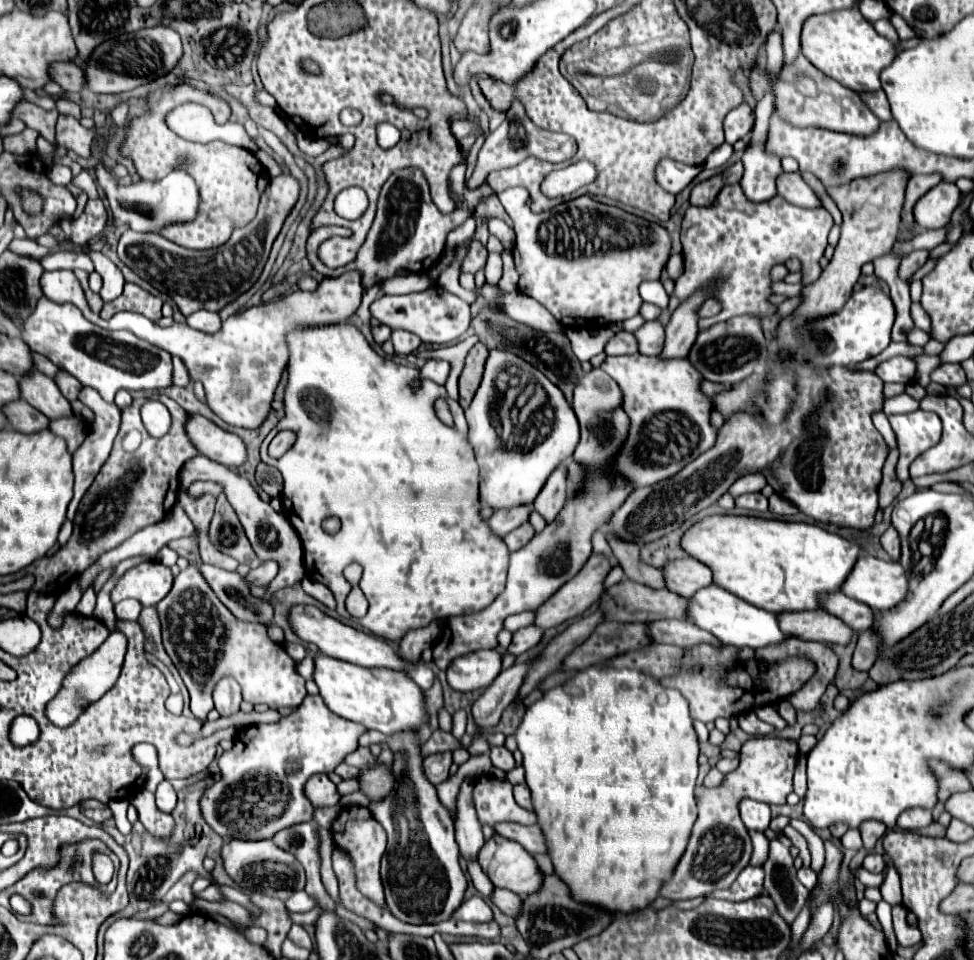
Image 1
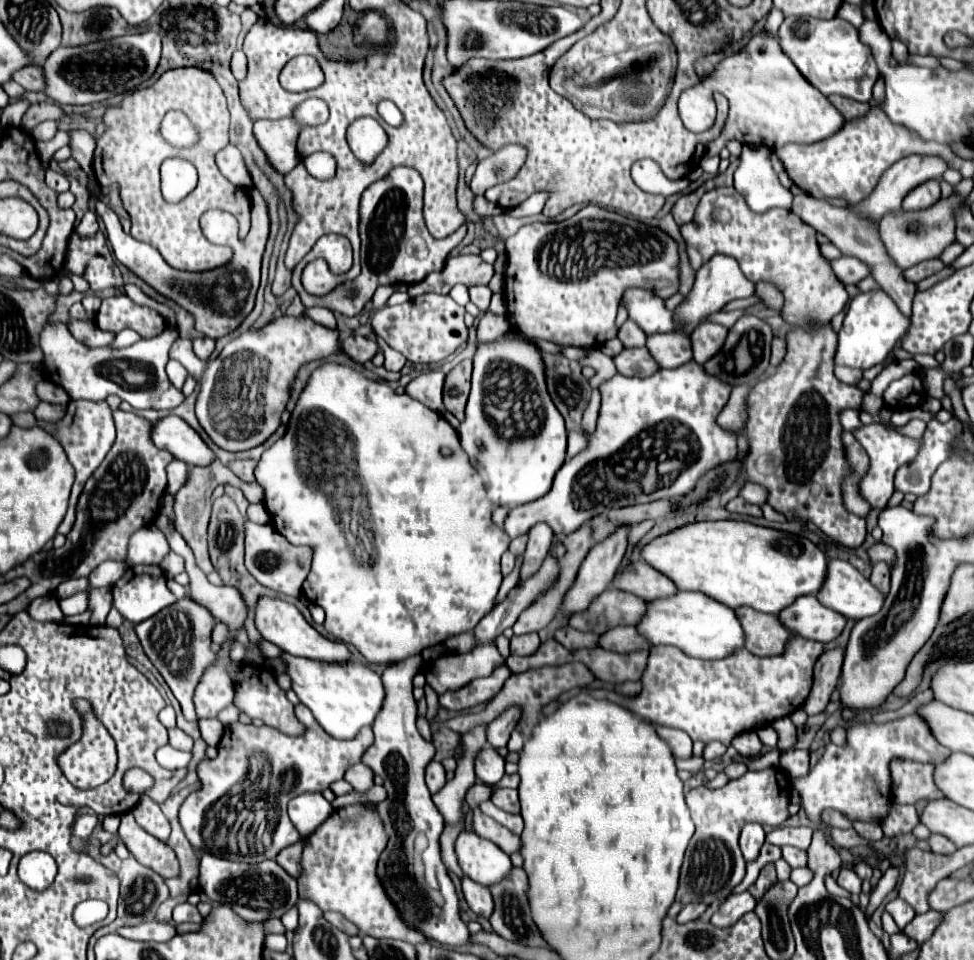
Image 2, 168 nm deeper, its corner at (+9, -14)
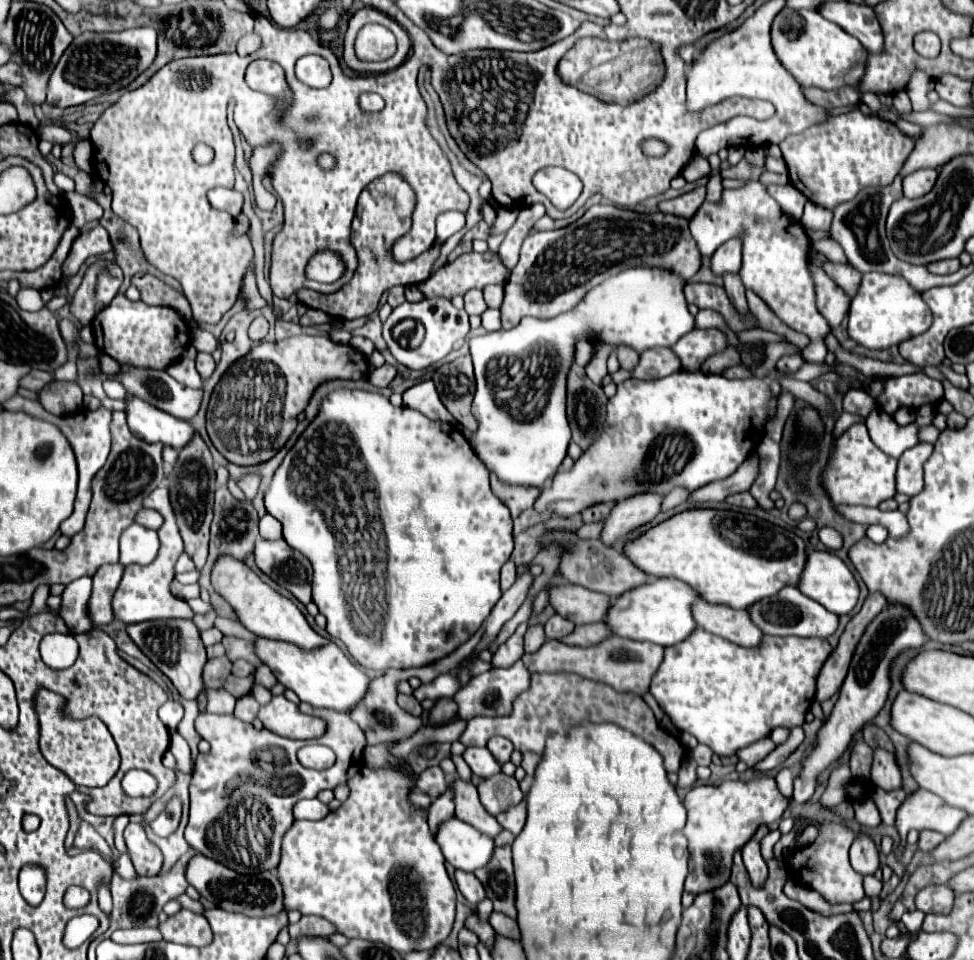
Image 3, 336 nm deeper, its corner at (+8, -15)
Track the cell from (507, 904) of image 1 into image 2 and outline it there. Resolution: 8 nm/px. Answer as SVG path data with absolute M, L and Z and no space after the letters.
M463 879L463 897L467 905L473 909L473 913L489 919L493 913L493 895L487 887L479 887L471 879Z

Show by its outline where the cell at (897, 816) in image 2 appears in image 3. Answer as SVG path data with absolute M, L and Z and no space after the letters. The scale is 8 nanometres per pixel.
M878 786L872 788L870 798L872 798L874 804L878 806L884 824L888 824L888 826L894 824L896 808L904 802L904 796L906 796L906 792L904 792L902 788L896 788L896 790L882 790L882 788L878 788Z

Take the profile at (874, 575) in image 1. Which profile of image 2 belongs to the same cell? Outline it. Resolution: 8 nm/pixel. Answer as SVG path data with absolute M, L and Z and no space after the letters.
M831 559L831 567L827 569L827 587L819 591L817 599L847 619L859 621L879 613L885 595L851 563Z

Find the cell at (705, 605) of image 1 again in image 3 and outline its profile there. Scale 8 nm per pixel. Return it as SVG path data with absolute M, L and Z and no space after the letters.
M672 576L654 578L648 584L640 584L620 594L618 598L614 598L602 622L616 636L622 636L622 638L626 636L630 640L646 640L646 642L654 642L660 646L670 646L670 644L678 644L680 640L688 638L688 634L696 628L696 622L692 620L692 610L690 610L690 606L696 600L700 600L696 592L682 580L672 578Z

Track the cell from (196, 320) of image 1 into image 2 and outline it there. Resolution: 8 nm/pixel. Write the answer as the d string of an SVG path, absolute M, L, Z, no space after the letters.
M201 337L201 339L193 339L193 349L195 349L195 355L199 359L209 359L213 349L215 349L215 341L209 339L209 337Z

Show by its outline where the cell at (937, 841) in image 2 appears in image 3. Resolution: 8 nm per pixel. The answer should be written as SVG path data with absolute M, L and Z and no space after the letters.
M922 830L920 832L920 840L918 840L918 848L922 852L930 852L932 848L936 848L936 844L940 844L944 840L944 836L940 832L934 830Z

